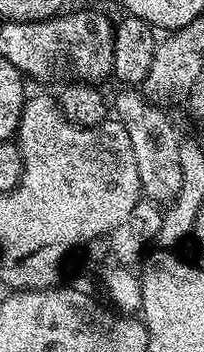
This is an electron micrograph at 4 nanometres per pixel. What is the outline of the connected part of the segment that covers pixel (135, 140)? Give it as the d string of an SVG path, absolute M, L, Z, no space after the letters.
M124 88L118 93L112 106L116 108L117 121L125 128L132 141L133 156L136 159L137 175L140 176L142 193L150 201L166 204L173 201L182 184L182 167L179 157L179 137L169 118L159 105L147 101L144 94L134 88Z

